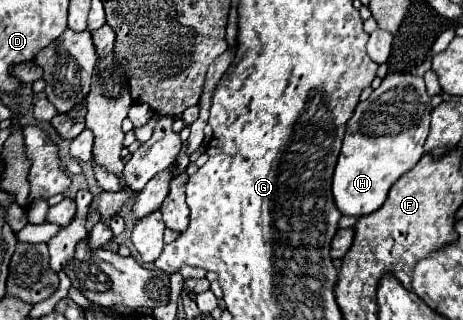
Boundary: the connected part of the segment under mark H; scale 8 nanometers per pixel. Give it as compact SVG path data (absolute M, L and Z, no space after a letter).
M389 74L385 76L383 84L371 92L371 96L357 104L353 116L347 122L343 148L335 166L333 174L333 198L341 214L347 216L367 216L383 206L387 200L389 188L407 172L411 170L423 152L423 144L429 136L429 122L431 122L431 98L425 90L425 80L413 74Z

